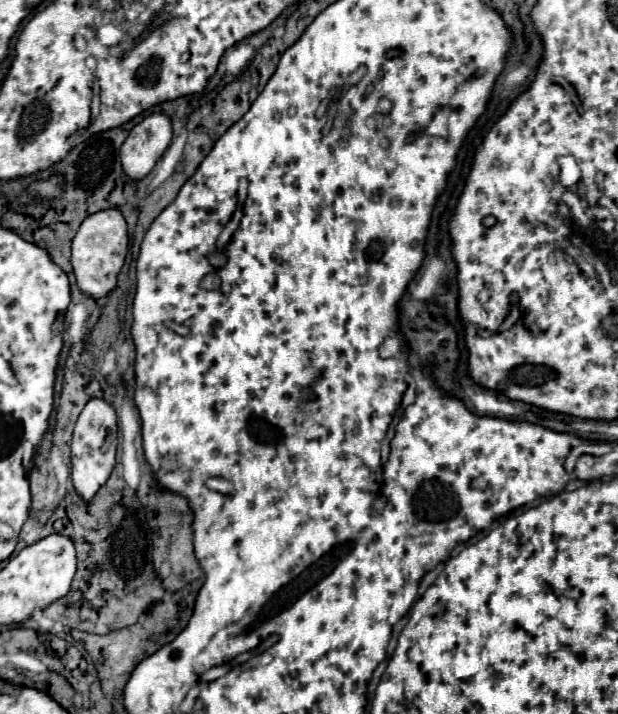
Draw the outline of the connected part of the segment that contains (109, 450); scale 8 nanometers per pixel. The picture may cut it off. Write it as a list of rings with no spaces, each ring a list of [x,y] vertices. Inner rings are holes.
[[[92,398],[82,414],[76,420],[74,426],[74,436],[70,444],[70,458],[72,458],[72,482],[76,494],[82,498],[82,502],[90,502],[100,486],[110,478],[112,468],[116,464],[114,450],[116,450],[116,412],[114,408],[102,400],[102,398]]]

